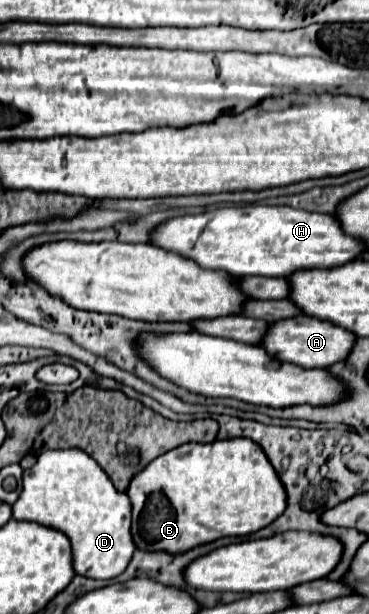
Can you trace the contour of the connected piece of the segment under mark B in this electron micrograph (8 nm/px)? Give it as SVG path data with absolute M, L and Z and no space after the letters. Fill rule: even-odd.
M227 439L213 443L185 443L167 451L151 463L151 487L141 479L133 479L127 497L131 499L131 535L135 547L143 551L167 551L171 555L185 553L197 545L217 541L221 537L251 535L275 521L287 505L285 489L275 469L251 439Z

